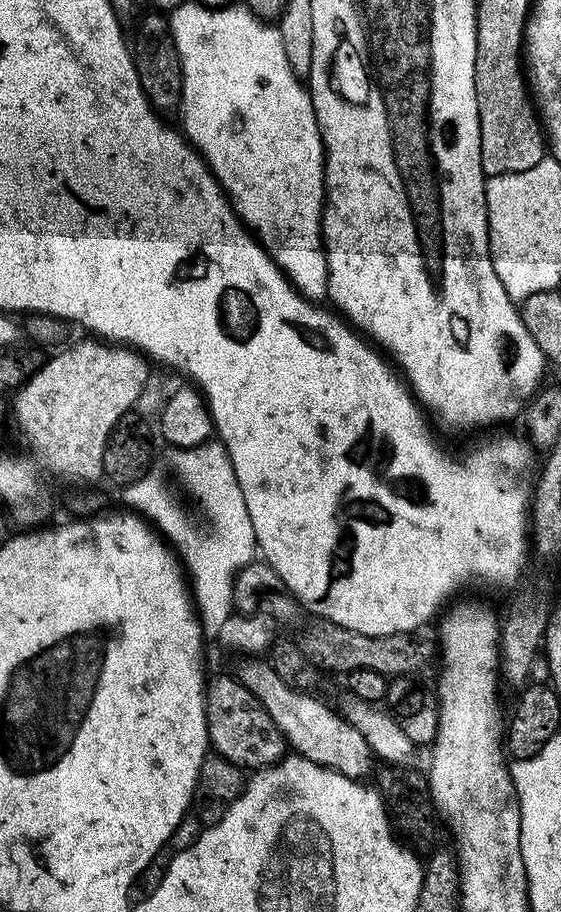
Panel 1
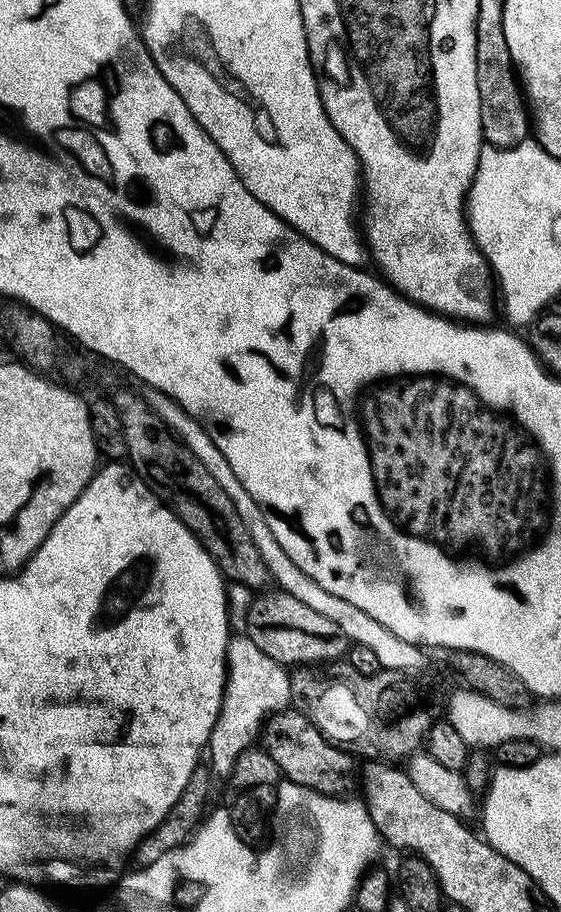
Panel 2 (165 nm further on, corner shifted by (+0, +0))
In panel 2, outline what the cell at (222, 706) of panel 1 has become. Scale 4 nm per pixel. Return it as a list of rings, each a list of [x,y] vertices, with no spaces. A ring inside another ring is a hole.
[[[285,710],[271,717],[262,732],[262,747],[270,754],[270,758],[274,758],[280,767],[281,777],[289,784],[306,786],[327,796],[339,797],[345,795],[347,788],[352,788],[355,784],[357,787],[357,761],[345,749],[333,744],[323,732],[318,731],[316,724],[300,711]]]

